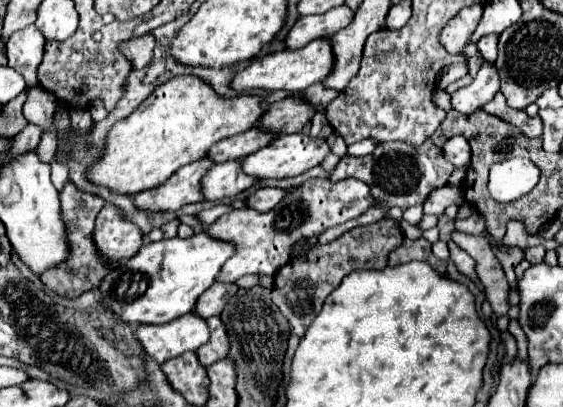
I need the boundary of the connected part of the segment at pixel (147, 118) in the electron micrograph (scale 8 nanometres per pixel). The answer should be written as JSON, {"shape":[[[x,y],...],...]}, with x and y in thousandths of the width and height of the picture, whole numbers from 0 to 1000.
{"shape":[[[345,184],[309,189],[288,204],[238,278],[199,307],[199,317],[188,332],[185,376],[160,410],[153,410],[153,440],[210,479],[242,479],[249,469],[281,459],[291,445],[298,445],[302,430],[320,410],[366,386],[366,371],[380,351],[423,332],[430,322],[440,322],[451,307],[451,297],[458,297],[458,287],[469,278],[462,253],[465,243],[455,233],[423,233],[412,243],[394,243],[369,204],[362,204]]]}

